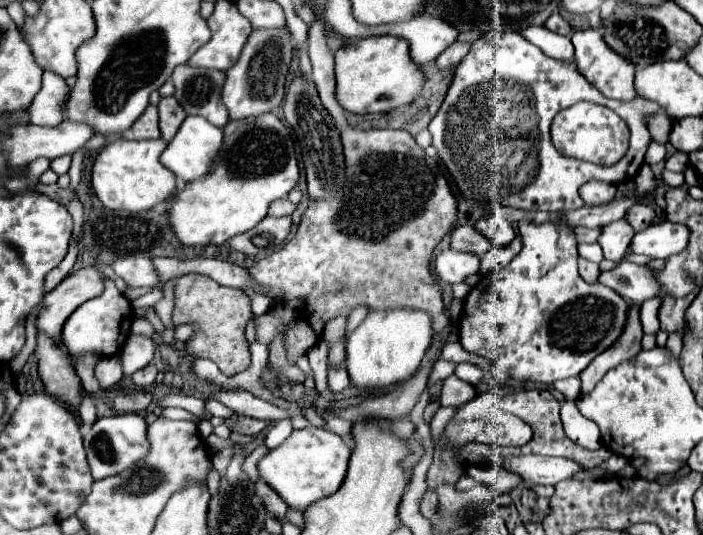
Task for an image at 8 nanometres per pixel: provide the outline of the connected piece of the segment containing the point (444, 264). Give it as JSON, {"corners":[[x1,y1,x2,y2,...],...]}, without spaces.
{"corners":[[448,248,434,258,434,270,440,282,452,286,464,282,466,276,476,274,480,270,480,258,474,254,462,254]]}

